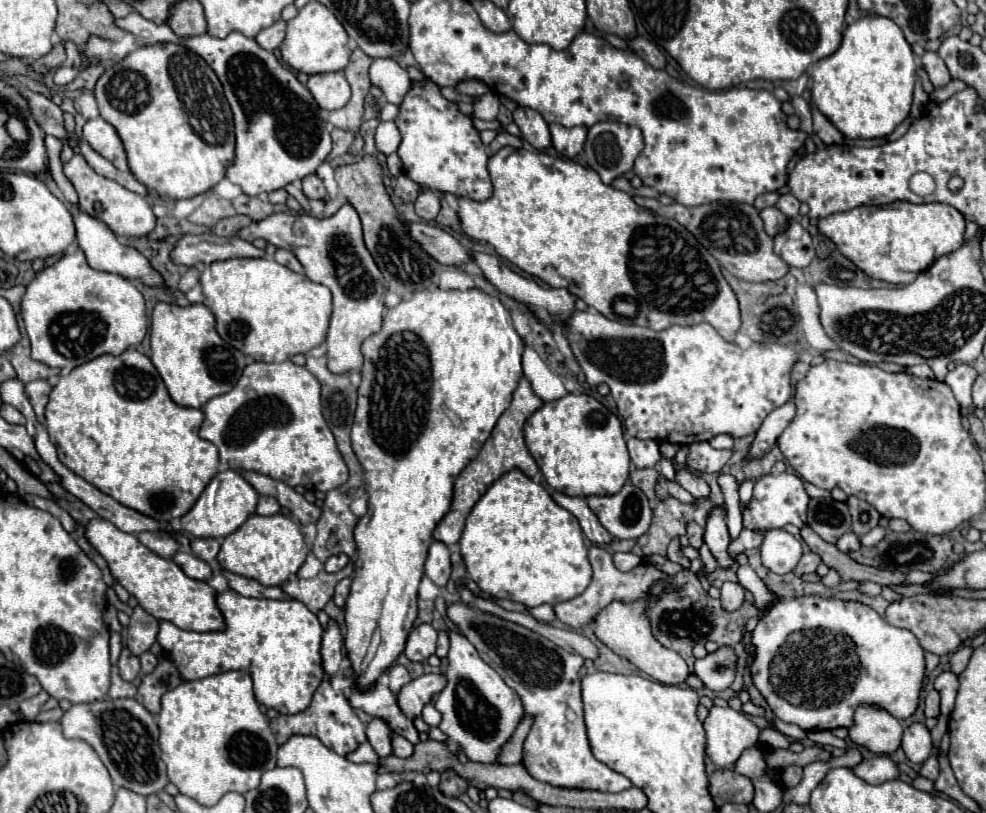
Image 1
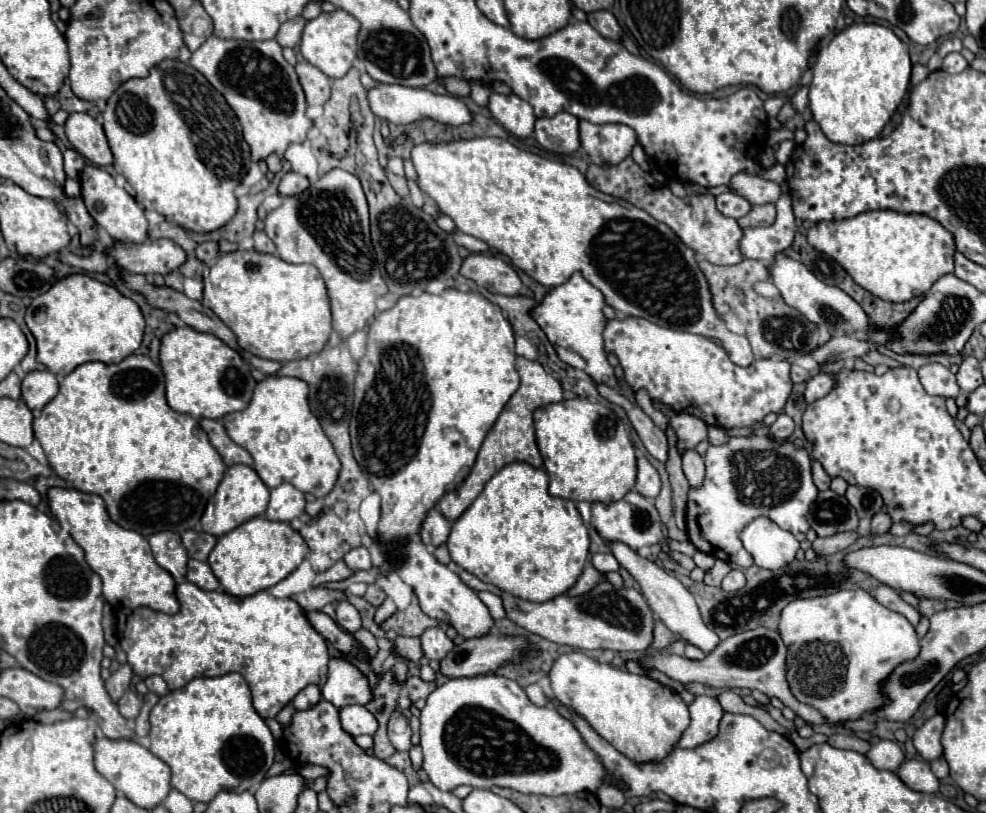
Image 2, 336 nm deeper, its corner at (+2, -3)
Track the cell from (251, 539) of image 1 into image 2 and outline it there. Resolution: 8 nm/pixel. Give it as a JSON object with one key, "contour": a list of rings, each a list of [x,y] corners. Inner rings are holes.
{"contour":[[[254,517],[234,531],[218,537],[216,547],[208,557],[208,565],[218,577],[222,589],[232,597],[248,597],[264,591],[284,577],[288,577],[306,557],[308,545],[302,535],[290,527],[290,523],[268,521],[266,517]]]}

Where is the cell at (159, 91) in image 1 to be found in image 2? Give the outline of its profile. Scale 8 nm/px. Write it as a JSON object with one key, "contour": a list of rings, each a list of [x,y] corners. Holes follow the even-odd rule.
{"contour":[[[178,59],[162,61],[150,69],[148,77],[122,83],[108,99],[102,115],[104,133],[108,137],[108,145],[116,163],[107,167],[106,171],[112,175],[118,187],[126,189],[134,199],[142,203],[142,209],[152,209],[148,214],[144,211],[146,221],[149,217],[153,222],[162,222],[164,215],[186,231],[210,233],[234,217],[238,211],[234,189],[240,185],[252,163],[250,147],[244,141],[242,127],[226,99],[192,65]]]}

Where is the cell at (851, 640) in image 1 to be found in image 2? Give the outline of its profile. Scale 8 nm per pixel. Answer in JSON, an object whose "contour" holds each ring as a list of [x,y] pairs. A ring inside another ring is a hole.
{"contour":[[[864,589],[792,601],[782,611],[778,631],[788,645],[788,683],[794,697],[818,709],[824,717],[828,717],[830,723],[858,719],[864,713],[872,713],[874,709],[882,707],[886,703],[886,697],[882,697],[880,691],[882,681],[896,665],[914,659],[920,653],[920,643],[910,621],[906,621],[904,615],[880,605]]]}

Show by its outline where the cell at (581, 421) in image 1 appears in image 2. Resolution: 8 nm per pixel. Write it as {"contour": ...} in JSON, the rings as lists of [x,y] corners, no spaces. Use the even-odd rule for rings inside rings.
{"contour":[[[584,397],[544,405],[534,411],[536,441],[550,477],[550,493],[570,501],[610,503],[622,499],[636,481],[634,447],[616,413]]]}

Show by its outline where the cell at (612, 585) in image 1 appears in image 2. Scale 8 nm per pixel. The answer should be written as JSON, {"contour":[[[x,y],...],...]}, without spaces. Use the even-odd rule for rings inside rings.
{"contour":[[[586,563],[582,575],[578,577],[578,581],[568,589],[568,595],[570,597],[576,597],[576,595],[582,595],[582,593],[588,593],[596,583],[602,581],[602,573],[598,573],[592,563]]]}

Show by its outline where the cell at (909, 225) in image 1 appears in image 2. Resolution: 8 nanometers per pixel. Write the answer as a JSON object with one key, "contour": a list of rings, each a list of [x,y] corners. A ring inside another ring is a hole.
{"contour":[[[866,211],[842,221],[816,223],[808,229],[806,239],[814,249],[826,253],[828,257],[834,257],[834,261],[838,261],[846,269],[846,273],[850,273],[850,277],[858,281],[858,285],[884,301],[902,303],[914,297],[922,297],[934,285],[934,281],[954,271],[954,237],[938,221],[926,215],[898,211]]]}

